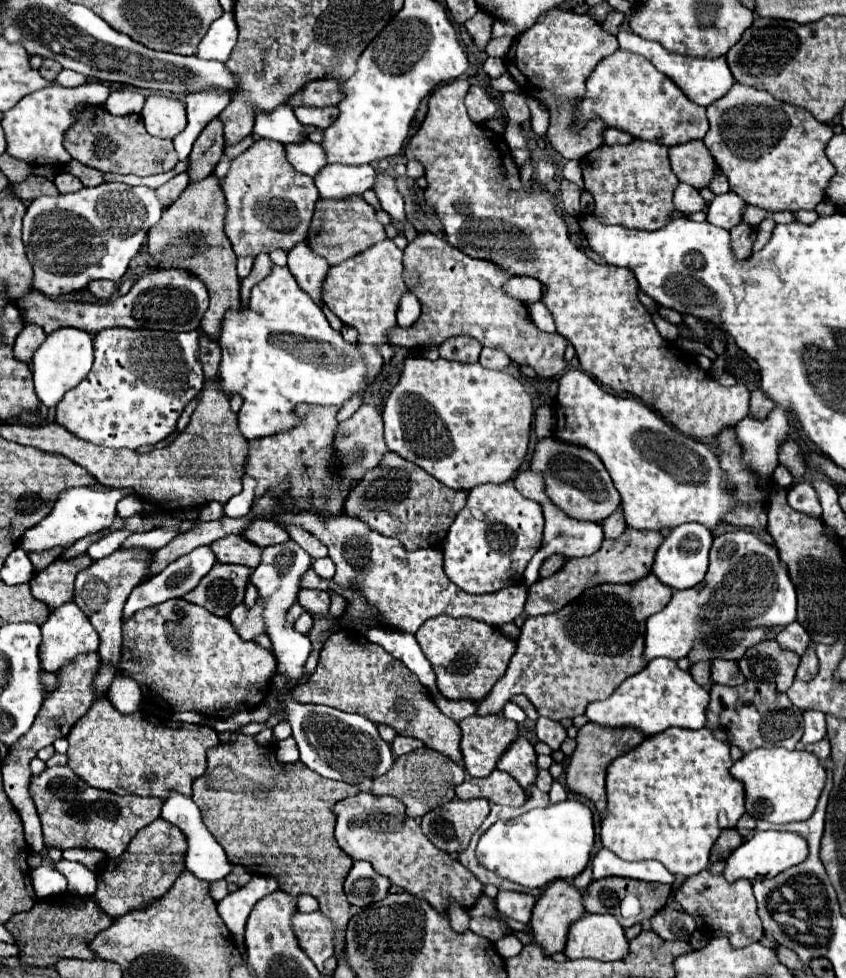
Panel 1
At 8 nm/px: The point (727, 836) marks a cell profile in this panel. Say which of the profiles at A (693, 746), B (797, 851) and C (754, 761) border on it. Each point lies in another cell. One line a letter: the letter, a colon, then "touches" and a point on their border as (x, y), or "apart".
A: touches (717, 838)
B: touches (734, 848)
C: apart

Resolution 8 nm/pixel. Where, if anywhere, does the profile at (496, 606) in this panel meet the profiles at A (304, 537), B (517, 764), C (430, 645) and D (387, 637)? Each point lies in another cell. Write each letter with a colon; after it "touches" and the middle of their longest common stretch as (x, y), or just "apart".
A: touches (312, 535)
B: apart
C: touches (457, 617)
D: touches (398, 630)

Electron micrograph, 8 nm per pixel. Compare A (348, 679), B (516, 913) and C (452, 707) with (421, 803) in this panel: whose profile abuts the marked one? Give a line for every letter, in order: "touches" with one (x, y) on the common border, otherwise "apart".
A: touches (443, 754)
B: apart
C: apart

